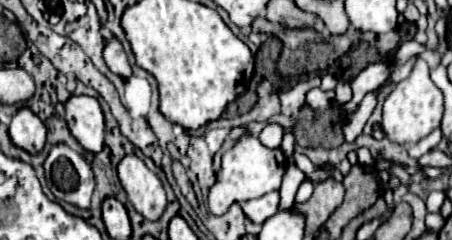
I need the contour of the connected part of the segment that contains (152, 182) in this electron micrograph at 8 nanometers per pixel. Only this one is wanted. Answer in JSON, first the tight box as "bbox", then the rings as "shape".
{"bbox":[118,156,166,220],"shape":[[[124,156],[118,164],[118,178],[128,200],[146,220],[158,220],[166,210],[166,192],[160,178],[146,168],[138,156]]]}

